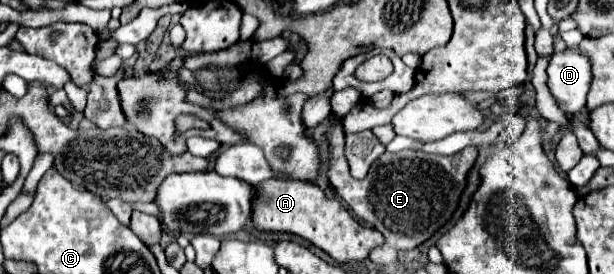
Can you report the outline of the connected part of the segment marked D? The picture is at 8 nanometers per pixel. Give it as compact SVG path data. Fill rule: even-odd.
M565 48L563 52L555 52L549 68L549 88L563 112L577 114L585 108L587 92L593 80L591 60L581 48Z

